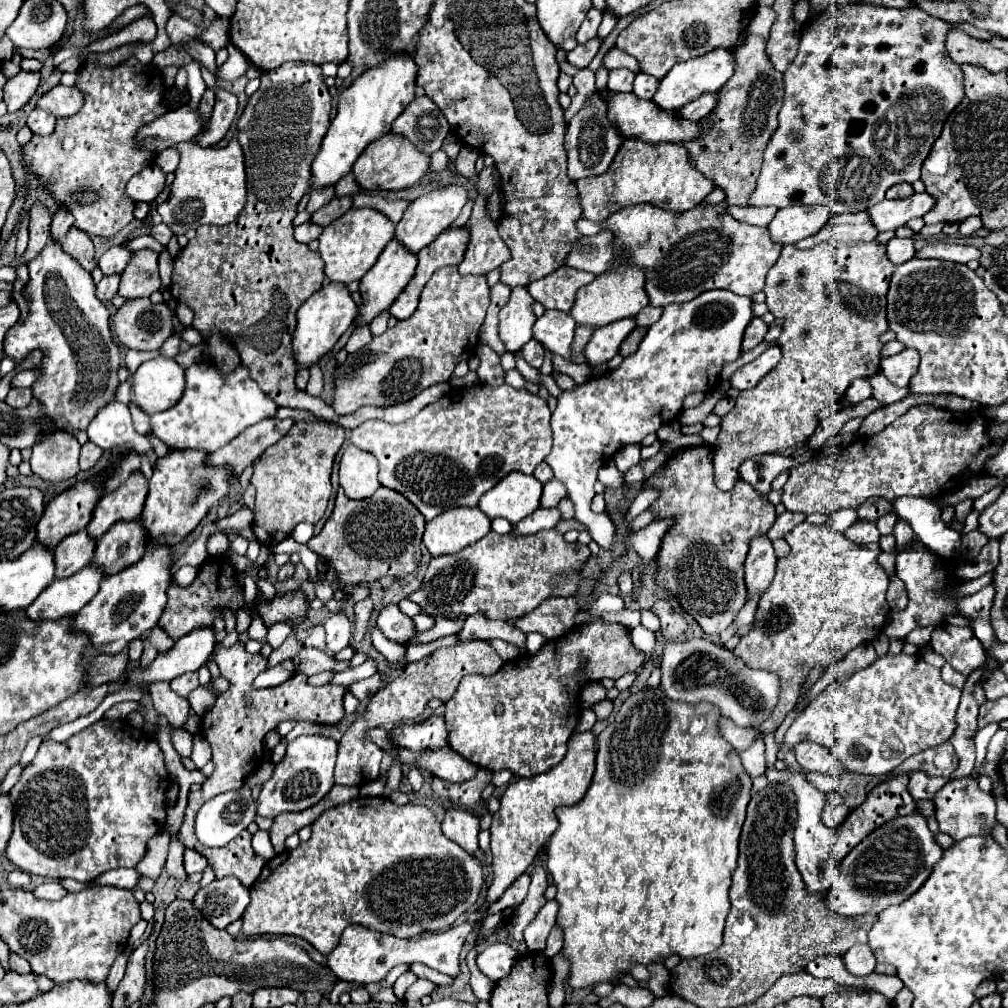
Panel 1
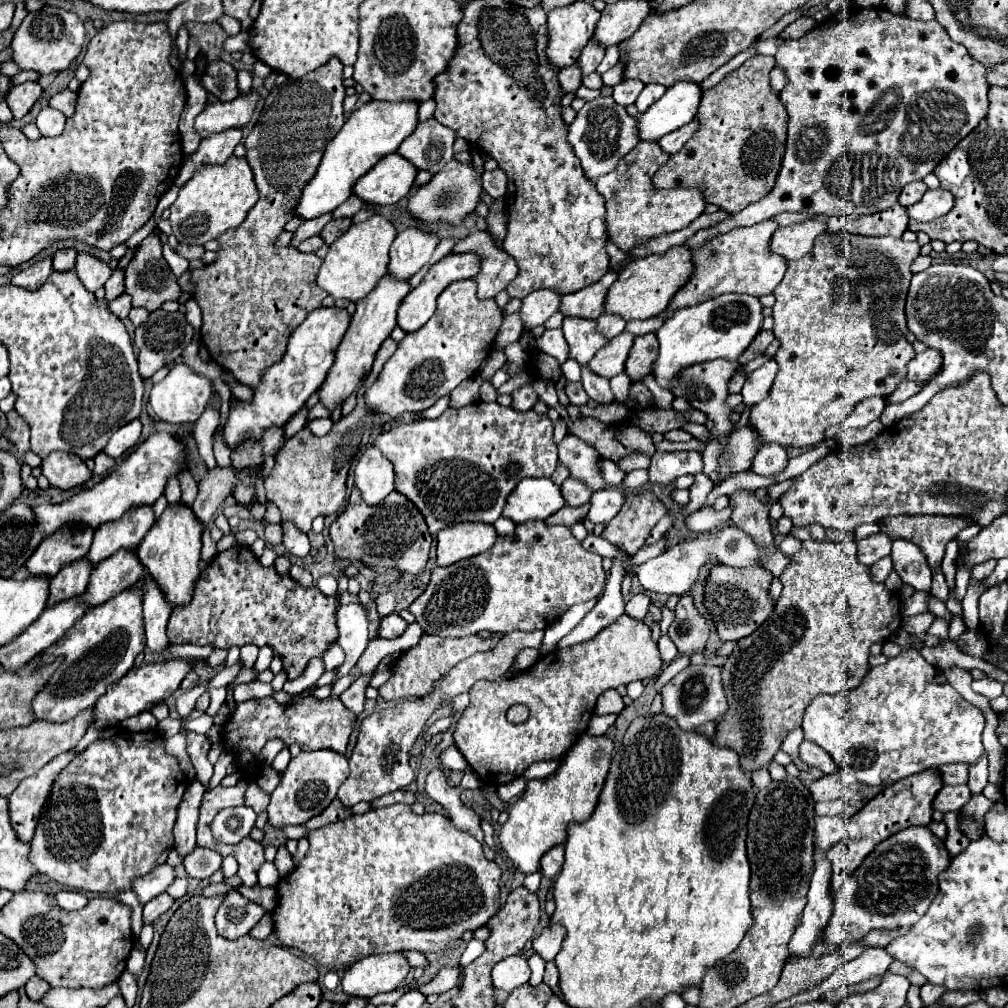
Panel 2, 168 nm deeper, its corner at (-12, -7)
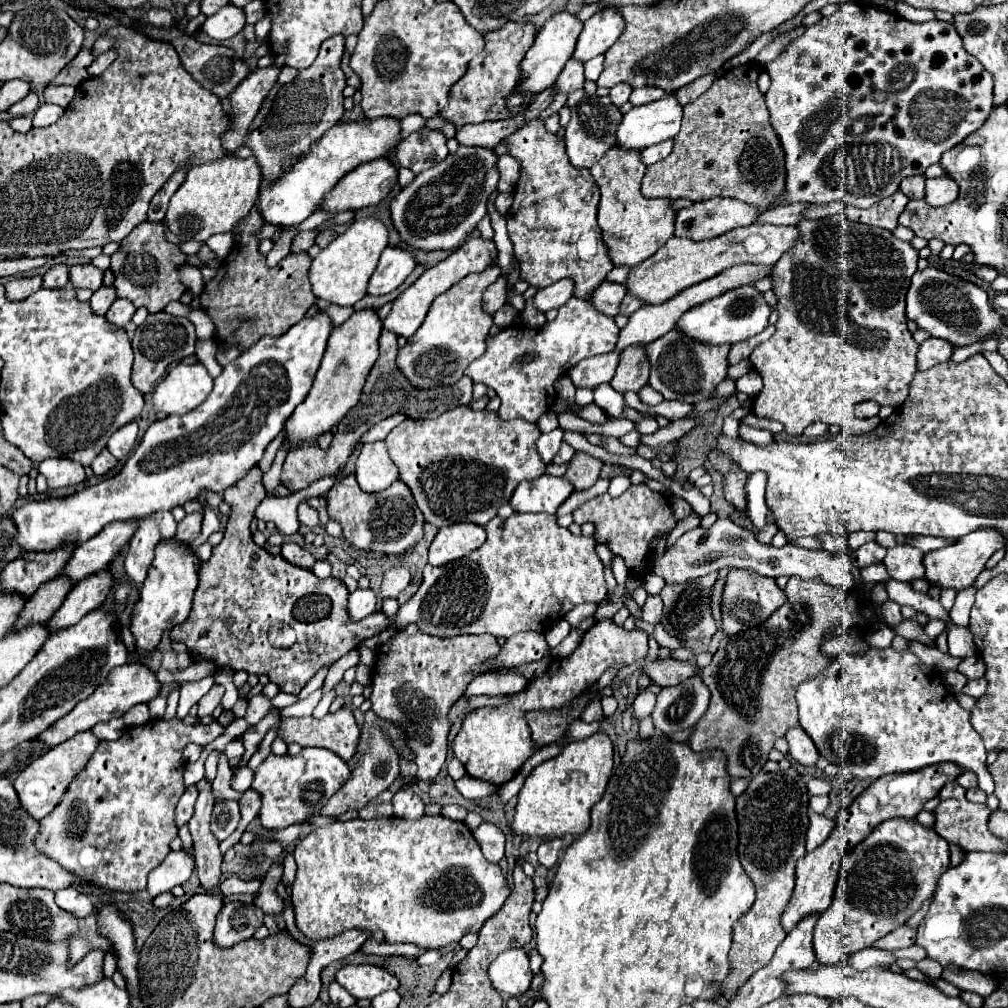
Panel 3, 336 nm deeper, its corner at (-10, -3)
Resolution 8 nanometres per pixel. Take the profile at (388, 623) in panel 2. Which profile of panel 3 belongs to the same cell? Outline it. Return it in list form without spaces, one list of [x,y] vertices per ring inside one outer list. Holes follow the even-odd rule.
[[[252,466],[242,480],[238,480],[236,484],[224,490],[224,502],[232,506],[230,522],[224,530],[224,540],[212,550],[212,558],[200,564],[200,572],[198,572],[200,582],[196,588],[192,612],[182,624],[170,630],[170,640],[184,642],[188,646],[188,652],[198,660],[204,660],[204,658],[216,660],[218,666],[246,670],[248,674],[258,674],[258,676],[268,674],[270,680],[278,684],[282,692],[298,694],[322,666],[334,664],[340,656],[356,648],[362,642],[362,638],[376,636],[382,630],[386,630],[390,620],[384,612],[374,612],[366,620],[360,620],[358,624],[354,624],[354,620],[346,616],[348,590],[342,582],[334,578],[320,580],[312,572],[286,562],[282,556],[272,556],[264,548],[256,546],[250,534],[250,522],[254,520],[254,510],[264,500],[264,496],[266,496],[266,490],[262,486],[260,466]],[[276,622],[288,622],[296,630],[298,638],[290,648],[274,648],[268,642],[268,630]]]

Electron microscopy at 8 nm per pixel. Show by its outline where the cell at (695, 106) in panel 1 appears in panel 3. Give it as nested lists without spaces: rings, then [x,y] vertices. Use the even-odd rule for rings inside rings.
[[[674,140],[658,142],[658,144],[654,144],[654,146],[650,146],[650,148],[646,148],[646,150],[642,152],[642,162],[644,162],[646,166],[650,166],[650,164],[666,158],[666,156],[672,152],[672,148],[674,148]]]

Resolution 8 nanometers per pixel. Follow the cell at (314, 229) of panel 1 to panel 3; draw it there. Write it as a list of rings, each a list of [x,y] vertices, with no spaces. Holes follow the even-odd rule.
[[[300,232],[294,238],[292,252],[304,252],[304,250],[308,250],[310,246],[314,246],[314,240],[316,240],[316,232]]]

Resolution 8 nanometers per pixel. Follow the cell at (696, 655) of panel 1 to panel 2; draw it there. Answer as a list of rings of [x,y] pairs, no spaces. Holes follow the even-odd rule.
[[[688,666],[678,676],[674,676],[662,688],[662,714],[674,718],[680,728],[696,730],[700,724],[708,720],[718,720],[726,714],[728,702],[720,682],[720,668],[718,666]]]

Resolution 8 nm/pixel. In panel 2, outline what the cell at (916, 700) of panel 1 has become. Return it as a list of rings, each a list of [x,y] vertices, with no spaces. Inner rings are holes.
[[[916,648],[902,650],[898,656],[888,658],[886,664],[870,668],[864,680],[840,694],[820,694],[816,696],[802,718],[802,730],[806,740],[824,748],[838,768],[846,770],[862,784],[894,784],[902,778],[918,774],[928,768],[938,768],[942,764],[964,762],[974,764],[982,758],[982,730],[984,714],[980,708],[966,702],[948,682],[940,668],[928,664]]]

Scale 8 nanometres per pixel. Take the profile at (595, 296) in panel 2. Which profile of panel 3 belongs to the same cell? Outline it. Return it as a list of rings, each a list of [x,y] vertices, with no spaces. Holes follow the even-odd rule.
[[[604,280],[598,288],[594,288],[594,292],[590,294],[588,302],[598,312],[602,312],[606,316],[616,316],[618,314],[618,304],[622,302],[624,296],[626,296],[626,286],[624,284]]]

